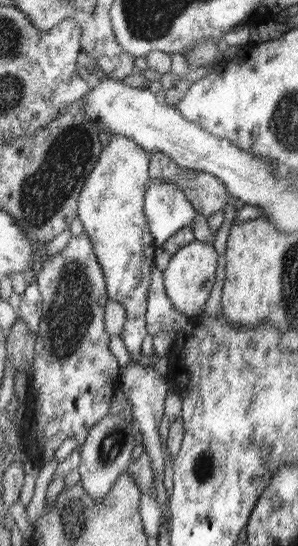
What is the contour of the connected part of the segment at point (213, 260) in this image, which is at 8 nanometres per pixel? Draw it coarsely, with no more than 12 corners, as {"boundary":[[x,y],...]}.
{"boundary":[[199,240],[163,270],[170,302],[197,315],[217,278],[217,251]]}

